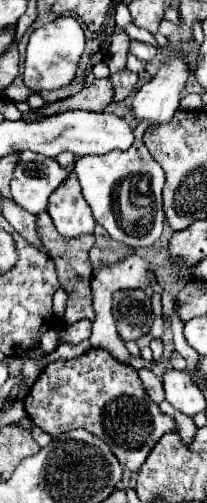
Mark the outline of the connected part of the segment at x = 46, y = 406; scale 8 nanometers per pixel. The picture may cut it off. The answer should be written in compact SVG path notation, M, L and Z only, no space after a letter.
M91 348L79 358L47 364L23 402L27 416L43 432L53 438L75 428L99 434L99 438L111 446L117 460L133 472L141 468L147 454L163 434L175 432L175 420L167 418L167 414L147 398L137 370L115 360L101 348Z

